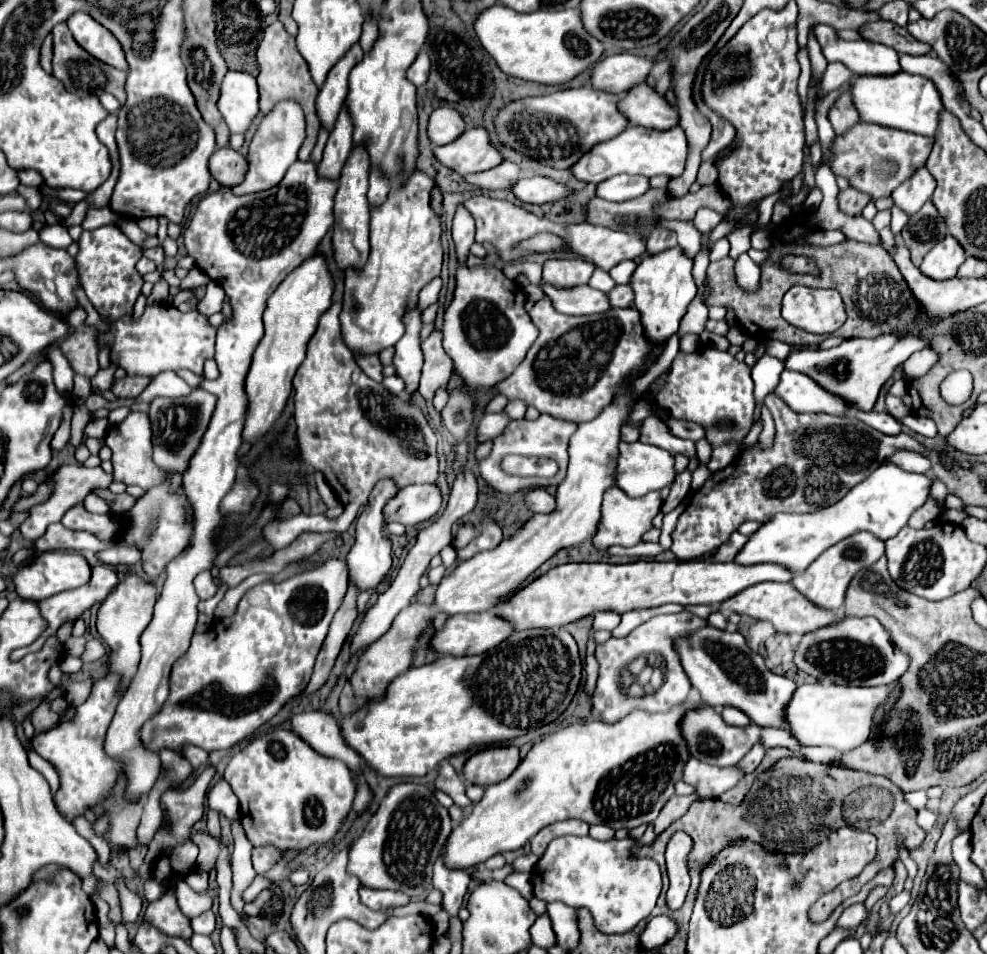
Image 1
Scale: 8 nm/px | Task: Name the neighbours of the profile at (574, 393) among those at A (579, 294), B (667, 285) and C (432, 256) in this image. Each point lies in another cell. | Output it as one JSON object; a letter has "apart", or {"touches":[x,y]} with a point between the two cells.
{"A":{"touches":[572,314]},"B":{"touches":[644,328]},"C":"apart"}

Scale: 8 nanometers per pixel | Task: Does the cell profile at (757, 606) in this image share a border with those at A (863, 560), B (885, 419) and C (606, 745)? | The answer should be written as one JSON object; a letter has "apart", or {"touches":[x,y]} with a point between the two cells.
{"A":{"touches":[811,602]},"B":"apart","C":"apart"}

